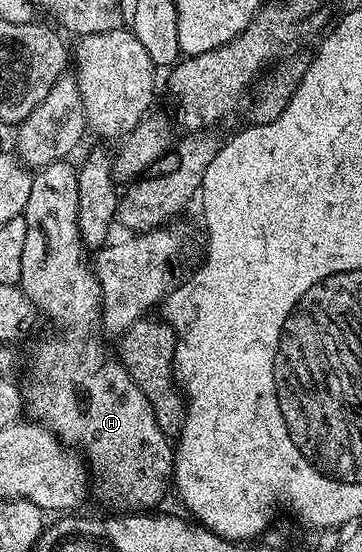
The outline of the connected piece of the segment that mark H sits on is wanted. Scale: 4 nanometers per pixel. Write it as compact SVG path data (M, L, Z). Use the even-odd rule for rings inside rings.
M68 160L63 161L56 161L55 163L51 163L47 167L43 167L42 169L36 170L36 172L33 173L33 182L31 183L31 196L27 199L27 207L24 211L24 218L25 222L27 223L27 240L25 242L25 246L23 247L23 271L21 272L21 280L19 282L19 288L24 291L24 293L27 295L27 299L29 302L33 305L34 310L38 314L42 313L43 316L46 317L47 320L50 321L53 325L61 325L57 329L57 333L53 333L50 335L50 337L45 337L42 339L42 341L37 341L33 345L33 350L29 353L29 382L24 382L23 385L23 405L24 408L27 410L28 416L30 418L36 419L38 422L41 423L47 423L47 428L61 440L66 446L74 447L73 445L78 445L79 448L82 449L83 452L85 452L84 460L88 462L90 466L91 464L94 465L95 468L98 469L97 473L97 481L99 484L101 484L101 493L105 497L109 497L109 501L111 504L114 505L114 510L117 511L153 511L158 508L157 504L160 503L161 500L164 499L165 496L168 495L168 493L171 493L171 490L174 488L173 483L173 450L175 448L174 442L170 440L170 438L167 436L166 430L162 429L160 423L157 421L157 413L155 410L151 407L151 403L147 399L147 395L144 393L144 391L138 387L138 385L135 383L135 379L131 379L131 375L128 373L128 371L125 370L124 365L121 364L120 361L117 360L116 356L111 355L111 349L109 346L109 349L107 346L104 345L103 342L101 342L102 334L99 332L99 326L101 325L101 288L99 287L97 283L97 274L95 272L94 266L92 264L89 265L87 262L85 262L85 253L86 250L83 248L81 244L81 236L79 235L79 229L77 227L77 216L79 215L79 183L77 182L77 175L74 169L74 166L69 166L70 162Z

